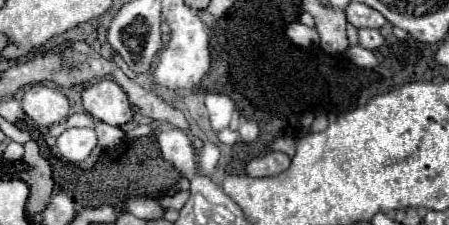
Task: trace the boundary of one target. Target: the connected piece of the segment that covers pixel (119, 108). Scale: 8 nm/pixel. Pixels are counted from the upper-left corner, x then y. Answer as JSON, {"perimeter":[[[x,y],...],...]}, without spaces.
{"perimeter":[[[103,79],[87,87],[81,97],[85,111],[107,125],[123,127],[133,121],[133,105],[129,103],[129,97],[121,85],[115,81]]]}

